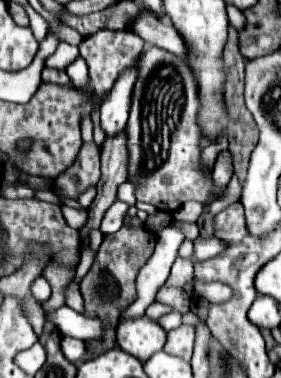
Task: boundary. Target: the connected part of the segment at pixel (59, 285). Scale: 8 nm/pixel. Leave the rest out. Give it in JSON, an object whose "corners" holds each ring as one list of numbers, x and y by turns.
{"corners":[[53,260,51,264,45,266,43,276,47,278,47,282,53,288,51,298,47,302,43,302,43,310,45,310,45,314,49,314,49,312,65,306,65,292,67,292,67,286,73,282,75,268,73,266,65,266,59,260]]}

